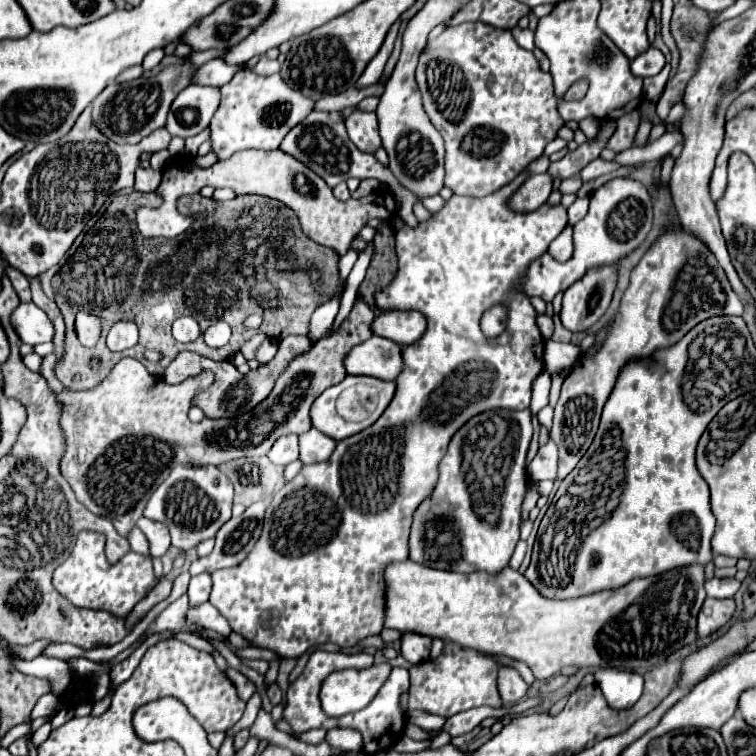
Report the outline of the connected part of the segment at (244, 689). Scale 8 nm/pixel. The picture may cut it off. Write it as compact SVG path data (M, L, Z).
M229 669L229 671L227 671L227 675L231 675L231 679L233 679L235 687L237 687L239 697L241 697L243 701L249 701L249 699L251 699L251 695L257 691L255 683L253 683L253 681L249 681L245 675L241 675L241 673L239 673L239 671L235 671L235 669Z

